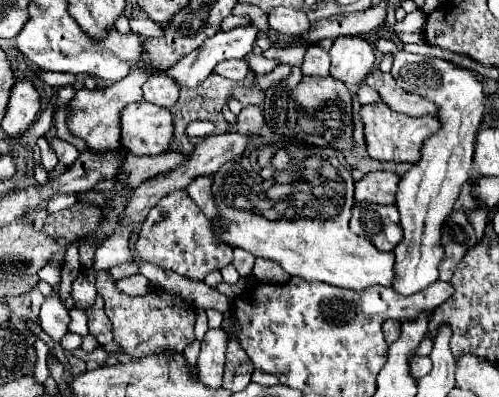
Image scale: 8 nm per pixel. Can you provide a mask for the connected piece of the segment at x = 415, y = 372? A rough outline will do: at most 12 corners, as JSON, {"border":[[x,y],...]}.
{"border":[[414,356],[410,372],[416,380],[426,376],[432,368],[428,356]]}

